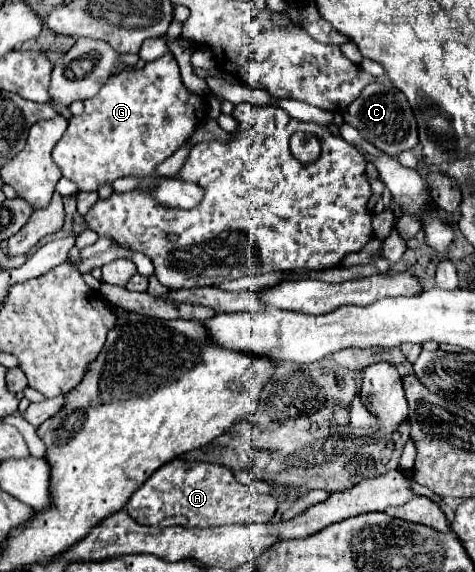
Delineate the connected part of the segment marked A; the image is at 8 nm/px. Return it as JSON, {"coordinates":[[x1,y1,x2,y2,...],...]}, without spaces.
{"coordinates":[[175,459,155,471,133,493,125,509,139,525,215,527,235,523,267,523,277,511,277,501,235,481,229,467,219,467,219,463,185,463,183,459]]}

